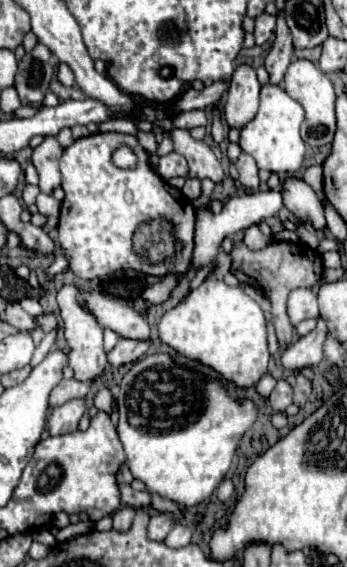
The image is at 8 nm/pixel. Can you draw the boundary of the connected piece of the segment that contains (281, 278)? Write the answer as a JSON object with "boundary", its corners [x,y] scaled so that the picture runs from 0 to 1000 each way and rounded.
{"boundary":[[[697,423],[674,427],[663,451],[669,451],[663,480],[703,483],[709,490],[720,490],[720,497],[732,497],[738,511],[749,511],[778,529],[801,607],[807,607],[807,614],[824,614],[841,603],[841,586],[847,586],[847,575],[836,571],[830,554],[824,554],[824,526],[847,508],[865,508],[865,504],[905,508],[928,497],[928,483],[934,483],[928,451],[911,441],[888,437],[882,430],[865,434],[865,430],[836,430],[836,427],[778,427],[767,437],[726,444],[709,437],[709,430]]]}

